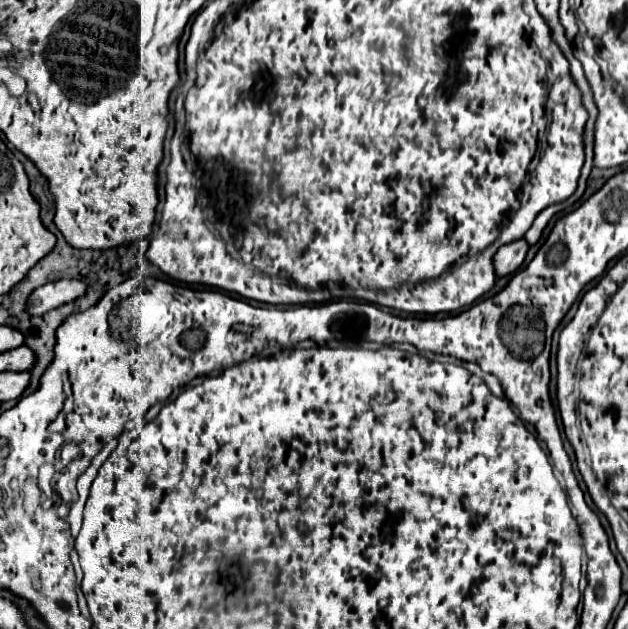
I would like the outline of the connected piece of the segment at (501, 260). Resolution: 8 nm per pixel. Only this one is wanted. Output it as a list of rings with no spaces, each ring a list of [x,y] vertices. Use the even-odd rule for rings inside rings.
[[[524,237],[520,241],[512,241],[508,245],[502,245],[494,255],[496,275],[504,277],[504,275],[514,273],[524,263],[524,257],[526,257],[528,249],[530,249],[530,245]]]

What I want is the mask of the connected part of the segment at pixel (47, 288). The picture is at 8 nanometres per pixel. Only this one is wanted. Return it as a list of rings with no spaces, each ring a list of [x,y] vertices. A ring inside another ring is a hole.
[[[58,279],[34,289],[32,295],[28,297],[26,309],[32,315],[44,315],[50,309],[60,307],[62,303],[74,301],[84,291],[86,291],[86,285],[78,279]]]

